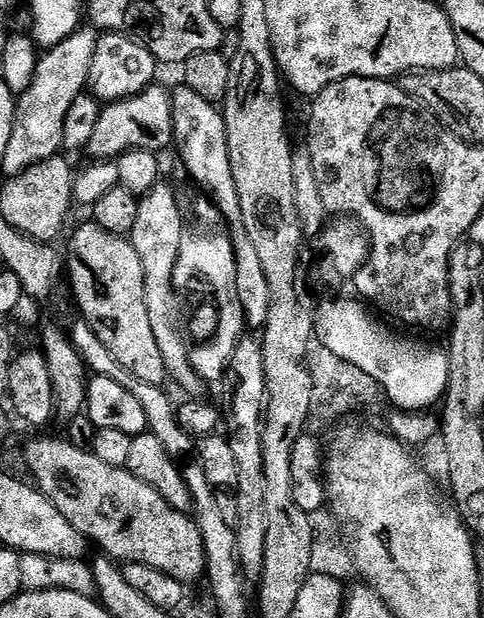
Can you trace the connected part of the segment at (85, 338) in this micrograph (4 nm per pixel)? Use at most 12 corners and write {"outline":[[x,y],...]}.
{"outline":[[83,320],[73,345],[94,375],[127,388],[147,413],[150,433],[175,460],[194,451],[176,405],[160,386],[119,365]]}

